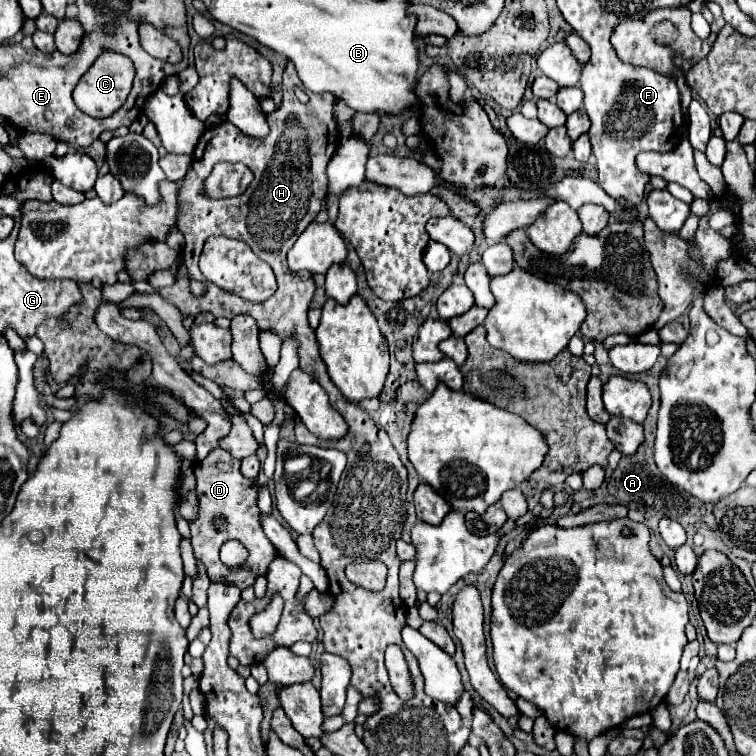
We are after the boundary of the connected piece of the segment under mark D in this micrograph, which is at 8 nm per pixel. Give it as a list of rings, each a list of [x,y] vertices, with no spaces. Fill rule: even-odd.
[[[214,448],[200,464],[196,464],[194,476],[196,476],[196,494],[198,494],[198,516],[188,524],[192,532],[192,548],[196,558],[204,562],[212,582],[236,584],[240,590],[252,586],[256,574],[266,574],[270,560],[278,556],[276,548],[266,538],[260,524],[260,510],[256,506],[260,490],[258,478],[242,476],[240,460],[236,460],[222,448]],[[232,538],[238,540],[248,550],[248,558],[240,568],[228,568],[226,564],[222,564],[218,556],[220,546]]]

